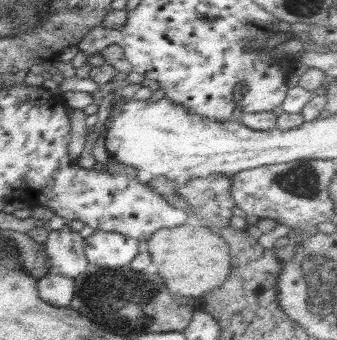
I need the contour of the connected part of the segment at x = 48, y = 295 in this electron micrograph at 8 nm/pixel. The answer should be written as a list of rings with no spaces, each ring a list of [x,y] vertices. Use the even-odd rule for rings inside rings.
[[[51,271],[38,280],[37,288],[41,300],[56,307],[69,307],[75,290],[73,278]]]

